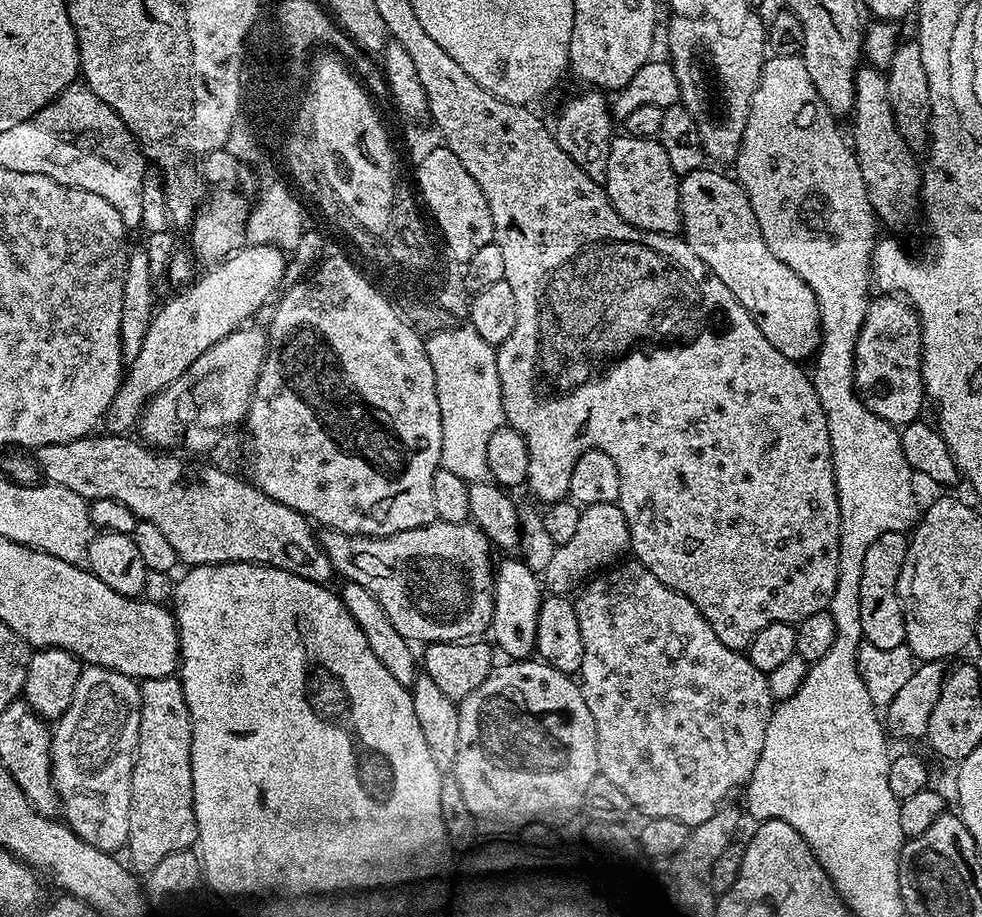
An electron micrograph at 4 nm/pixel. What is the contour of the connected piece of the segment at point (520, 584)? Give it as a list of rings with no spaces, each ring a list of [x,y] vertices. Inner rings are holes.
[[[515,559],[504,560],[501,564],[499,561],[494,572],[494,610],[490,636],[495,647],[505,652],[505,657],[524,658],[536,647],[536,627],[542,599],[542,591],[540,592],[542,584],[537,573],[529,570],[523,559]]]

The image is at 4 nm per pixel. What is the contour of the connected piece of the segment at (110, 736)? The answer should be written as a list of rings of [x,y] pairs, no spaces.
[[[97,664],[81,667],[80,677],[74,686],[74,698],[70,698],[70,706],[55,721],[52,733],[52,785],[56,787],[56,797],[60,800],[63,819],[74,834],[78,834],[88,844],[103,852],[115,853],[116,847],[123,845],[128,839],[130,830],[130,778],[132,777],[132,760],[136,757],[136,743],[138,742],[138,726],[140,725],[140,686],[133,677],[122,674],[118,670],[103,668]]]

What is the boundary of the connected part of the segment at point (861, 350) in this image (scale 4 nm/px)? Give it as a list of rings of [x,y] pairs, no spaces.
[[[880,294],[869,303],[856,343],[856,391],[878,418],[897,426],[921,419],[926,393],[922,366],[922,330],[915,308],[899,294]]]

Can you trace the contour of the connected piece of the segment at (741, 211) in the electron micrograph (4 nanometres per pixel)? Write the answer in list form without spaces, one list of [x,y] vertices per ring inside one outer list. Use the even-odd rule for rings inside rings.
[[[705,166],[693,172],[683,173],[680,182],[680,218],[682,221],[682,236],[689,246],[710,266],[722,282],[738,298],[738,302],[754,318],[758,330],[766,334],[770,346],[786,358],[797,362],[811,357],[820,347],[820,307],[814,298],[814,290],[786,266],[766,246],[766,238],[762,238],[762,230],[758,226],[758,218],[754,218],[754,210],[748,201],[748,191],[740,185],[739,179],[727,176],[724,172],[715,172],[712,166]]]

